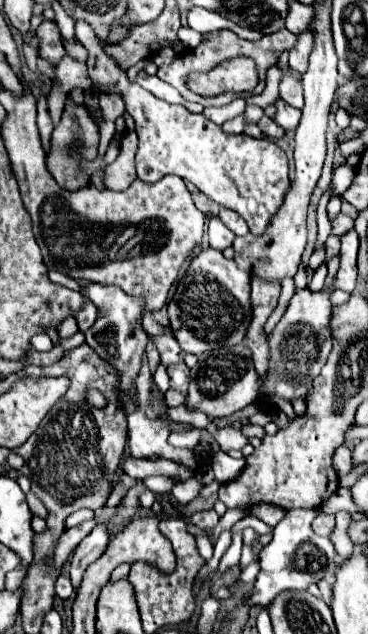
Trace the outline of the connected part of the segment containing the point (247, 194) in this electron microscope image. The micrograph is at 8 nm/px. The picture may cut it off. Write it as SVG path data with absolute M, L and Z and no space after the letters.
M76 22L76 38L88 50L88 74L102 92L120 92L126 102L126 112L132 116L138 134L136 174L144 182L156 182L166 174L180 176L192 182L202 194L216 204L236 210L248 224L252 234L262 234L270 218L282 206L284 194L290 186L288 160L270 140L256 140L246 134L224 134L220 126L192 114L184 106L174 106L158 100L138 84L130 84L126 72L104 54L102 42L94 36L86 22Z

